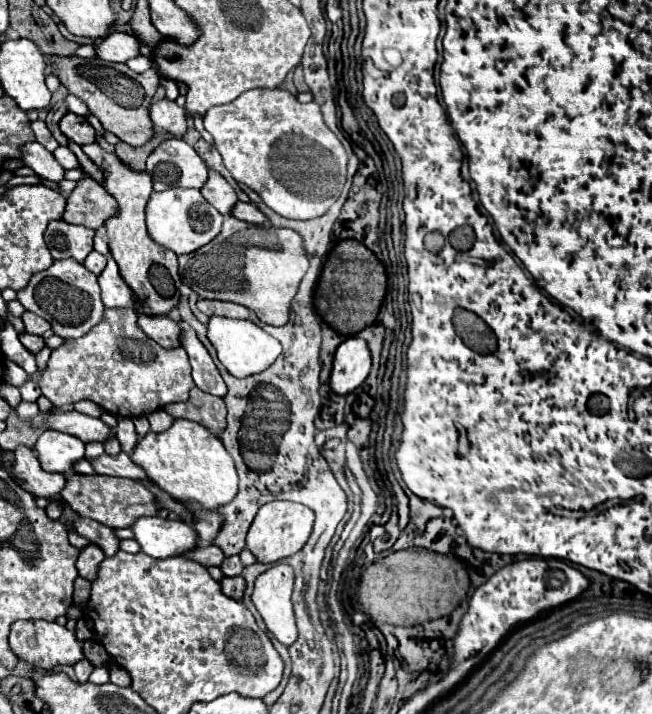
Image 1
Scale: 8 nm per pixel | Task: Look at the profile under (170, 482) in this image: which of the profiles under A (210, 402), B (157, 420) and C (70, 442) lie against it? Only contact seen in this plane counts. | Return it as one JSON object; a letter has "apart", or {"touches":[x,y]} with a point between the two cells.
{"A":{"touches":[198,424]},"B":{"touches":[163,430]},"C":"apart"}

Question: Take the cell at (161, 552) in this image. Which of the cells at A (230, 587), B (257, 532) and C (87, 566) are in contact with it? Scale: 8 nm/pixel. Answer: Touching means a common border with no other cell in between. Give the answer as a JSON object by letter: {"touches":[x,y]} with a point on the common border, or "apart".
{"A":"apart","B":"apart","C":"apart"}

